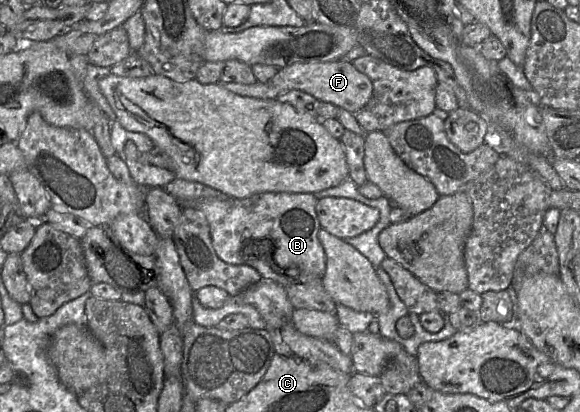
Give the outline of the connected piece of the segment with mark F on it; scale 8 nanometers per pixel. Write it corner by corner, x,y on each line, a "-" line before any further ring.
339,60
324,63
294,63
279,69
269,81
254,84
227,83
225,88
237,95
257,99
276,99
281,93
290,90
304,91
321,102
331,103
352,114
361,110
373,93
372,81
358,71
352,62

